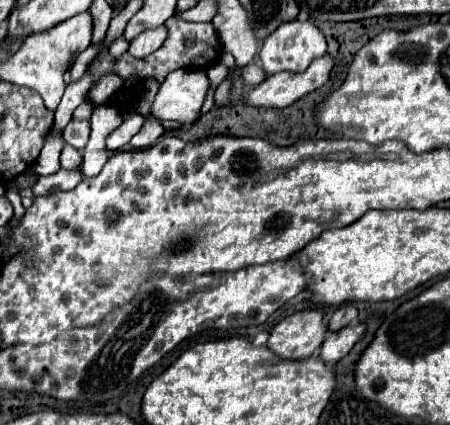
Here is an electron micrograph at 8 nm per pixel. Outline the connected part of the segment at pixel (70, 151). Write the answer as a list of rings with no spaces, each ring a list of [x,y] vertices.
[[[65,145],[61,153],[61,167],[65,169],[75,169],[81,165],[81,153],[79,149],[73,149],[73,145]]]

